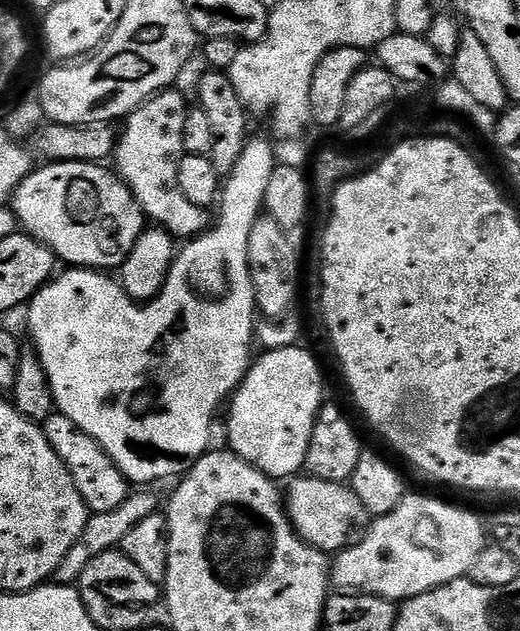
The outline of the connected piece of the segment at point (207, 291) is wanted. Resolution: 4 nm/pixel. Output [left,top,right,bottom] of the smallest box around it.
[28,138,275,485]

